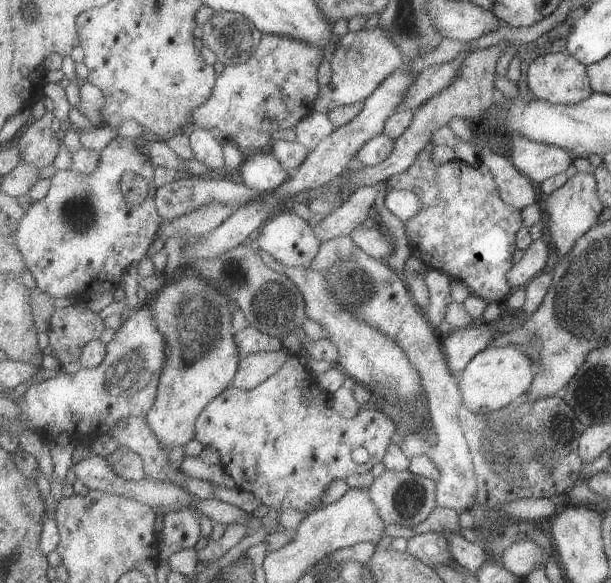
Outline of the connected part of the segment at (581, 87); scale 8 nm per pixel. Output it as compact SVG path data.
M565 51L548 53L533 60L527 69L527 87L536 99L555 105L573 105L592 94L586 67Z

